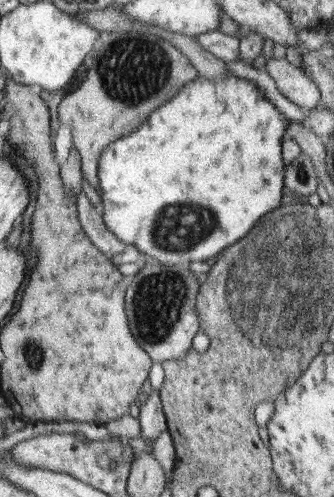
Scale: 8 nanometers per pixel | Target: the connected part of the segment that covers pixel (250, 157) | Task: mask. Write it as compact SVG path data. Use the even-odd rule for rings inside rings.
M197 77L194 81L187 83L178 92L174 99L158 107L149 117L148 121L140 124L134 131L123 135L120 139L114 140L106 146L100 154L98 162L98 185L101 189L102 207L104 207L103 222L107 230L114 234L122 243L133 245L143 257L149 262L169 265L188 265L193 261L206 261L216 255L220 256L226 248L242 239L256 222L265 216L269 211L280 206L282 189L284 189L284 167L283 162L283 140L286 135L288 120L279 109L276 103L270 102L265 93L249 79L235 77L212 77L211 79ZM180 205L192 205L198 207L198 211L208 213L166 213L170 207Z

